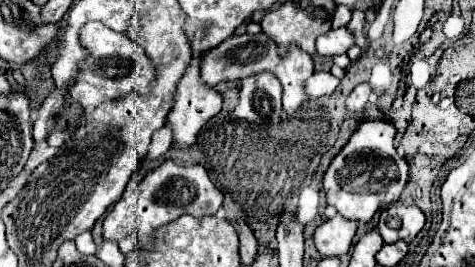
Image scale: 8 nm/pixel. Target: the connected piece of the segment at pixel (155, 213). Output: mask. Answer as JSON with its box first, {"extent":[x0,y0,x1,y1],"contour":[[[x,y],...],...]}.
{"extent":[104,160,222,250],"contour":[[[166,160],[162,166],[146,174],[138,188],[130,192],[130,196],[114,204],[114,210],[104,220],[104,236],[108,240],[122,240],[124,236],[128,236],[130,230],[136,230],[140,244],[146,250],[152,250],[152,234],[158,226],[170,224],[182,214],[192,214],[196,218],[216,214],[222,206],[222,198],[222,192],[208,178],[204,166],[184,168],[172,160]]]}

